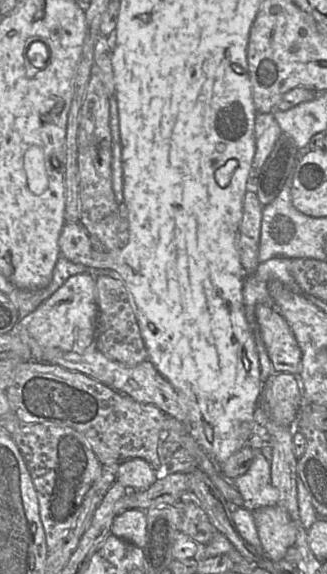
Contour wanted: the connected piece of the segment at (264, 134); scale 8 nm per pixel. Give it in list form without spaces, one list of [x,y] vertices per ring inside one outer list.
[[[257,113],[254,126],[256,150],[252,163],[253,170],[262,167],[281,133],[272,113]]]

